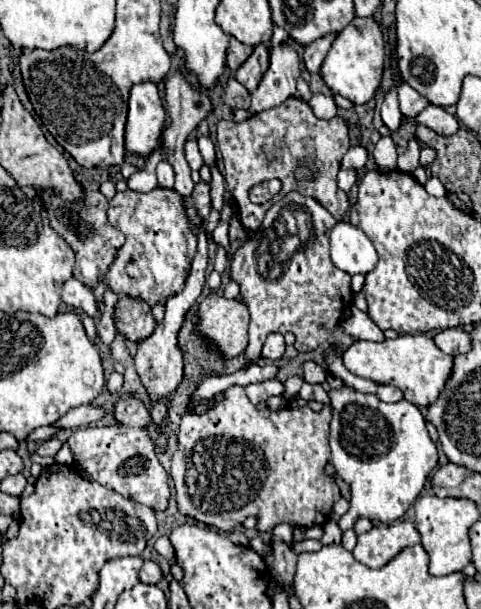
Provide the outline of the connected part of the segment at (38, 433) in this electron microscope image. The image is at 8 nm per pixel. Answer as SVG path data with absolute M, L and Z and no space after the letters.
M48 425L48 427L40 427L40 429L34 429L24 441L28 443L28 441L46 441L46 439L50 439L52 435L56 435L58 433L58 429L54 429L52 425Z

